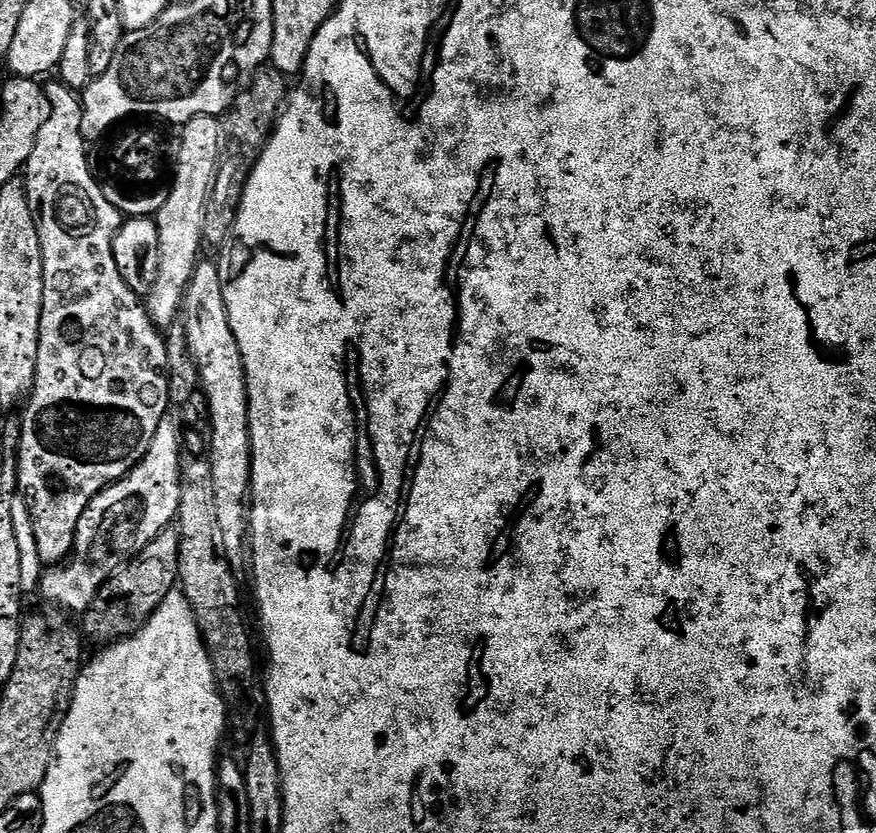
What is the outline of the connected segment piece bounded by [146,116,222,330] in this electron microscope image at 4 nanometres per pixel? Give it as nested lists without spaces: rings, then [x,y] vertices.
[[[199,116],[187,121],[183,128],[184,133],[178,136],[180,163],[176,166],[170,198],[166,198],[166,206],[162,206],[162,210],[154,217],[158,226],[160,257],[158,278],[152,289],[146,293],[146,307],[149,316],[156,321],[156,327],[161,330],[167,330],[177,323],[182,312],[184,294],[188,291],[188,283],[201,259],[204,211],[208,209],[210,193],[218,175],[220,152],[222,156],[222,124],[217,117]]]

